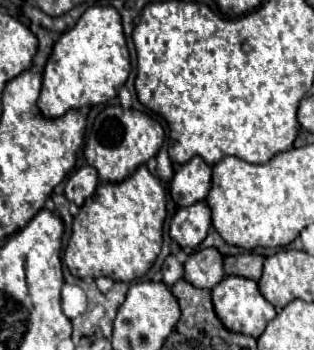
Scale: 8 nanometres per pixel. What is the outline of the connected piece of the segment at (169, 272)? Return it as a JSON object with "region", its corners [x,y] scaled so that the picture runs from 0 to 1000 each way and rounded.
{"region":[[[538,729],[519,751],[519,809],[532,809],[545,820],[576,791],[583,791],[583,751],[570,751],[557,729]]]}

